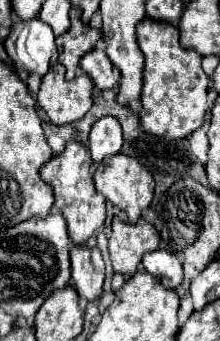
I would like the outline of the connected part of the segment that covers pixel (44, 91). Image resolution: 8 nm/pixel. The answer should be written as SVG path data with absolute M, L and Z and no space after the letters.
M55 63L43 77L37 93L39 107L49 115L51 123L65 125L79 121L93 105L93 81L89 75L79 73L75 79L65 79L65 67Z

